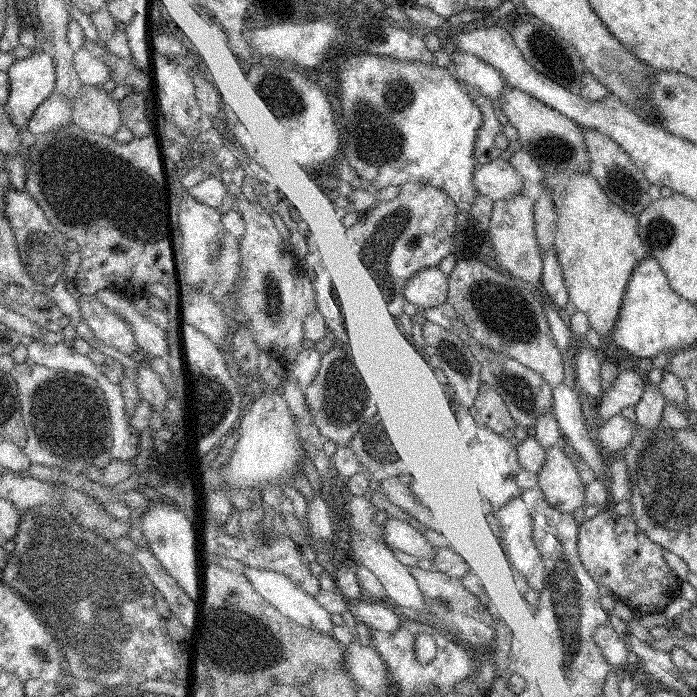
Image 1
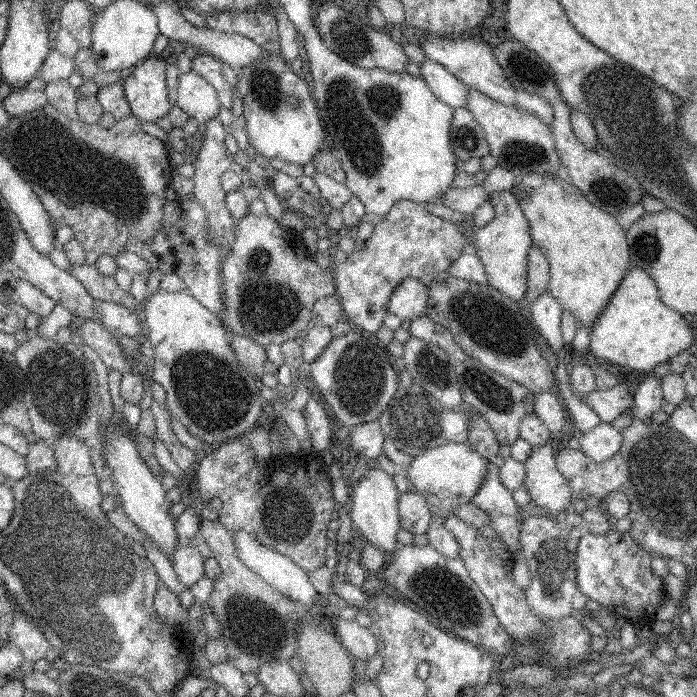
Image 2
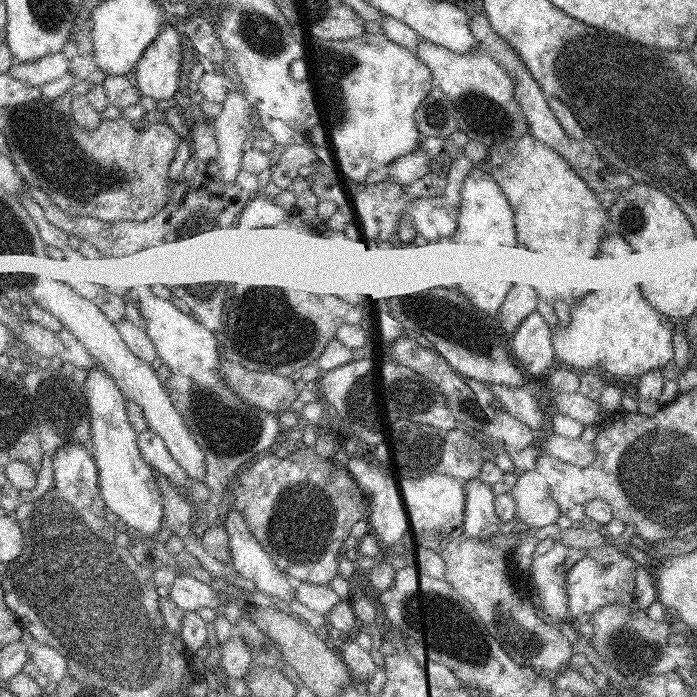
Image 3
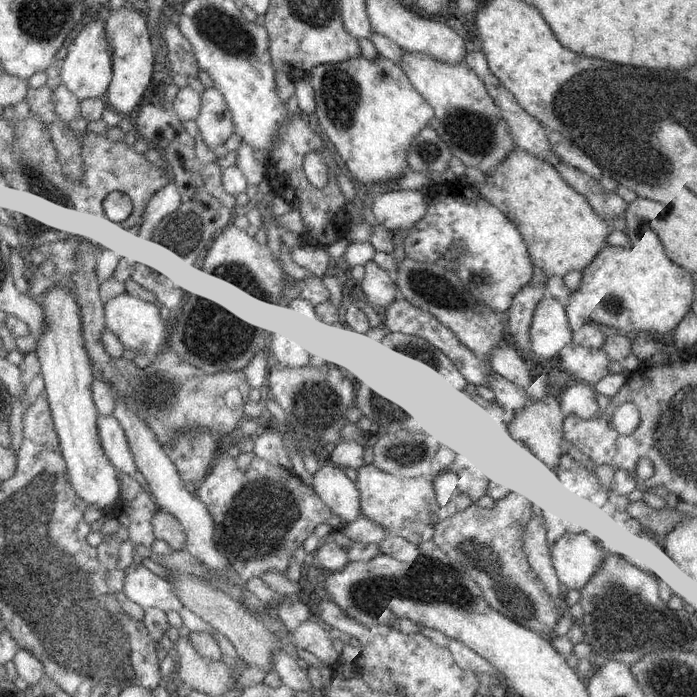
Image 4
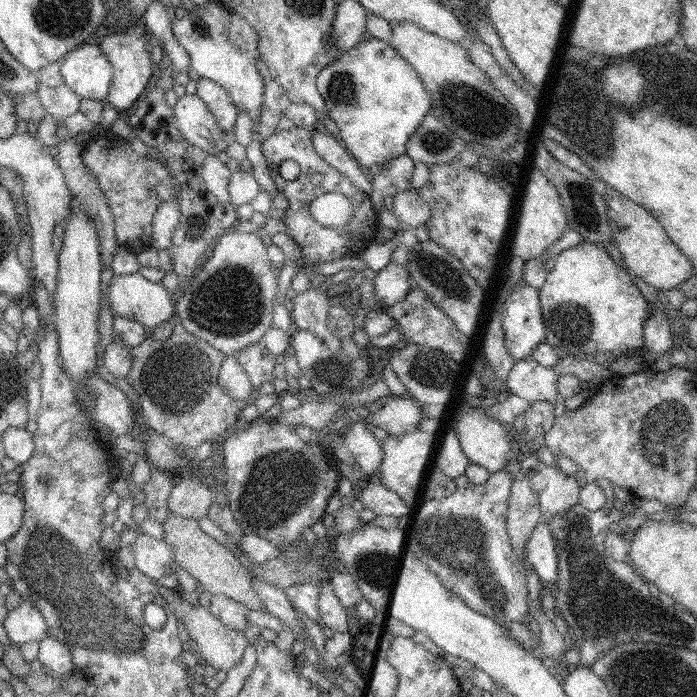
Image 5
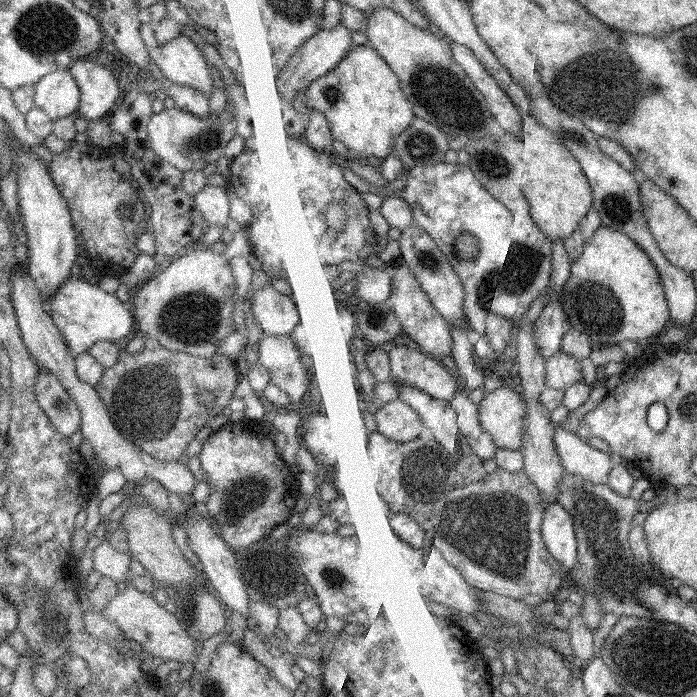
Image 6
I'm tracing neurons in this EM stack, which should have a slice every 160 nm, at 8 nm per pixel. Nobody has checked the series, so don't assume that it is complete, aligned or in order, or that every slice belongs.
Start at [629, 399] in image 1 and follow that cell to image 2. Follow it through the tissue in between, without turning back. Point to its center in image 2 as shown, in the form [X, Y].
[607, 404]

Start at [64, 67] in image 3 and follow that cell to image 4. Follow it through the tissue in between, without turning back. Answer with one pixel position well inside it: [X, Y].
[7, 90]

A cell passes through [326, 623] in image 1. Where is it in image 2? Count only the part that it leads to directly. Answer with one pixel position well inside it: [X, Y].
[276, 569]

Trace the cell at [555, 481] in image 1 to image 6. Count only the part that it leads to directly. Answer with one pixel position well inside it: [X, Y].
[501, 413]

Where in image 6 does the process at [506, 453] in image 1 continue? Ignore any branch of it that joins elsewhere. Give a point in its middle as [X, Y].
[420, 478]

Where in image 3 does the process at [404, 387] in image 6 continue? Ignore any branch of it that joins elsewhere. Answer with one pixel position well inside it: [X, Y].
[480, 520]

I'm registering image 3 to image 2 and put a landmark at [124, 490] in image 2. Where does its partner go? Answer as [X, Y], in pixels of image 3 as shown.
[139, 517]

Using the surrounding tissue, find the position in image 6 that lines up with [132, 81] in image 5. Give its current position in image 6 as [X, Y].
[113, 97]

